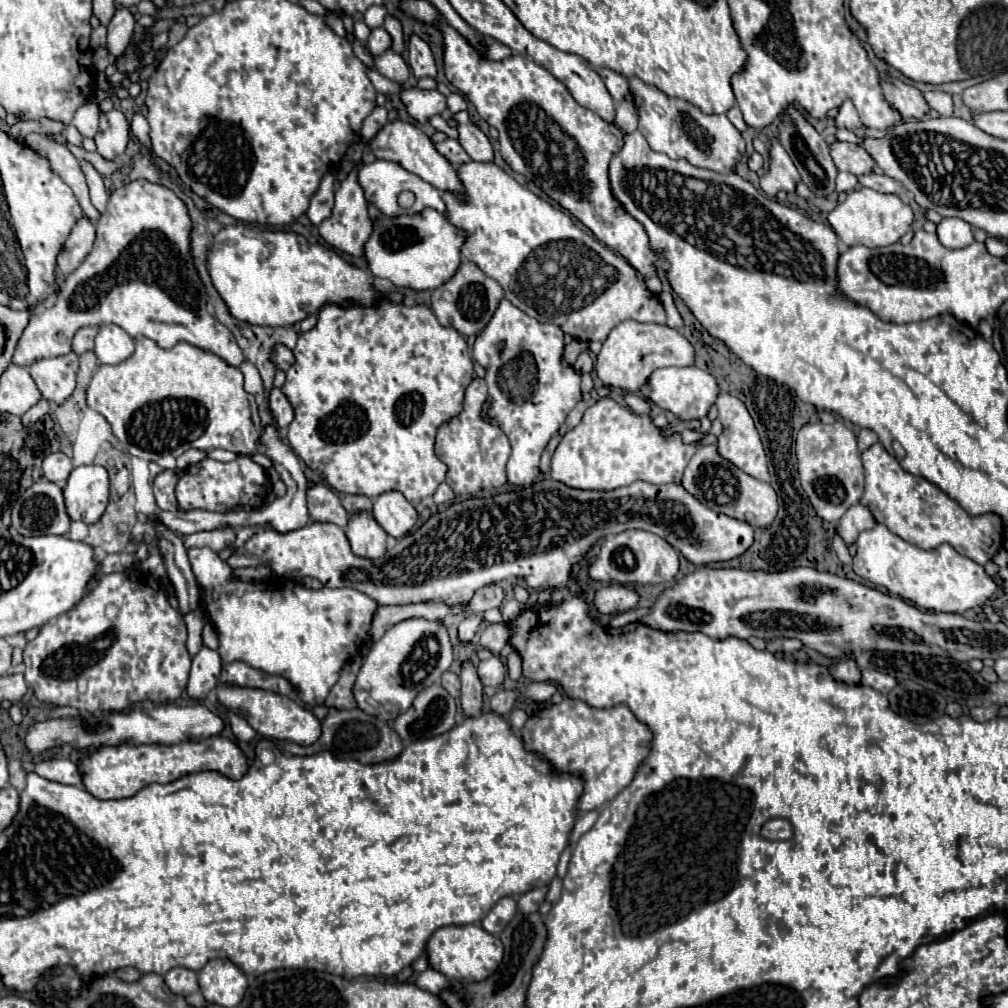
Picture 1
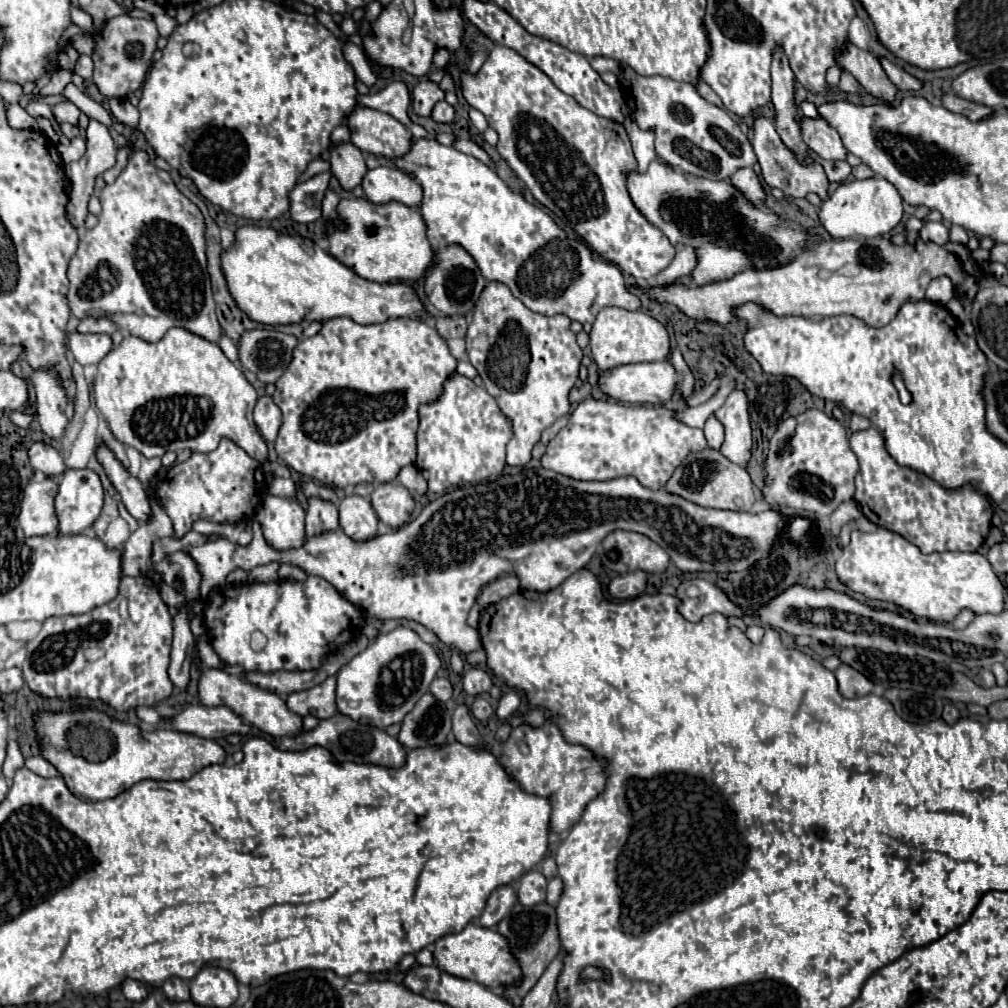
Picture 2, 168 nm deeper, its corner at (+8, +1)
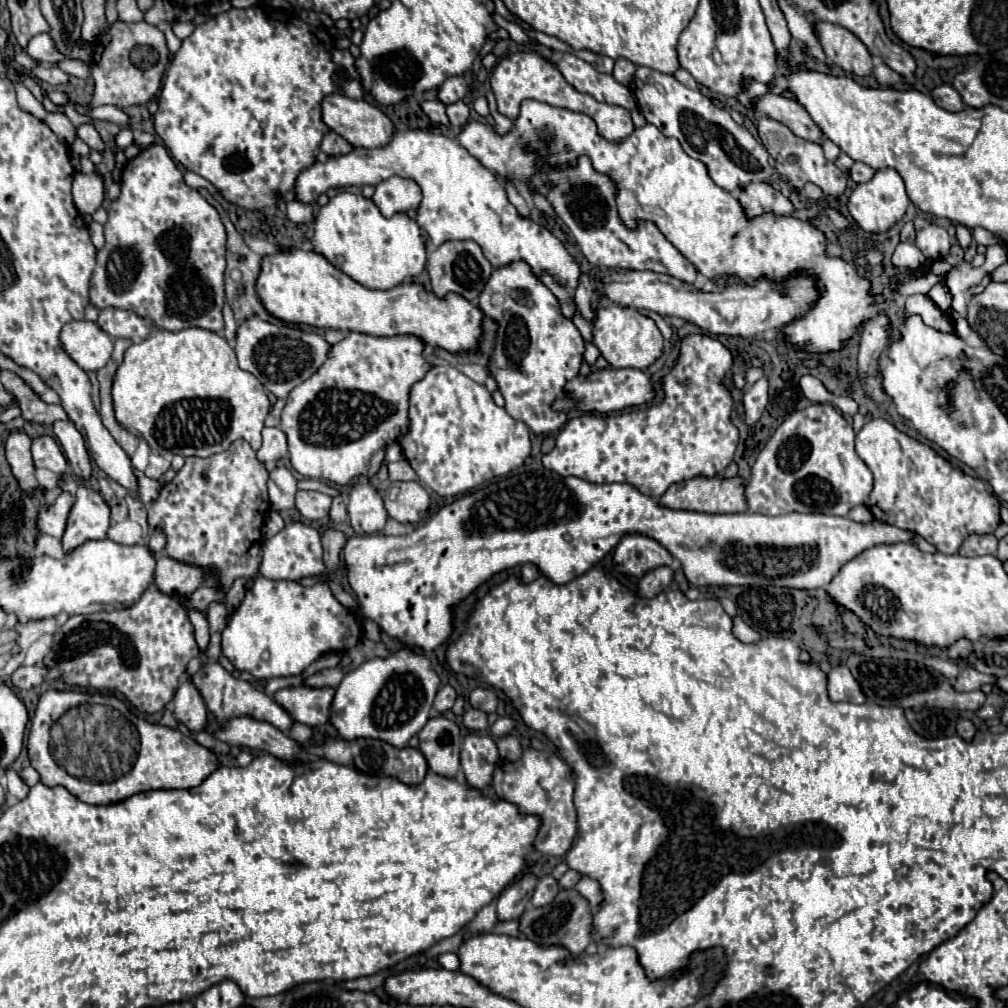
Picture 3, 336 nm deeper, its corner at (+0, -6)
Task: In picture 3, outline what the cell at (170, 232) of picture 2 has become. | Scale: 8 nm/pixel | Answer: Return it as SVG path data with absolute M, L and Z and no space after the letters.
M152 144L150 148L144 148L136 158L126 162L122 176L120 176L120 196L118 200L112 202L108 210L108 222L104 224L104 234L106 234L106 244L96 252L96 266L90 278L90 304L98 310L102 308L122 308L128 312L134 312L146 320L150 320L156 328L164 328L168 332L180 332L184 328L204 328L210 332L222 332L224 330L224 320L222 320L222 306L224 306L224 268L226 268L226 230L220 222L218 212L198 194L198 190L190 188L184 184L182 170L176 166L176 162L170 158L164 146Z

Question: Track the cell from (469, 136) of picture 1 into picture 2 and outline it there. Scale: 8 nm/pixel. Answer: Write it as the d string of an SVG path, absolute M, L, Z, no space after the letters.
M438 101L430 113L430 117L434 121L440 121L440 123L452 123L454 121L454 107L448 105L446 101Z

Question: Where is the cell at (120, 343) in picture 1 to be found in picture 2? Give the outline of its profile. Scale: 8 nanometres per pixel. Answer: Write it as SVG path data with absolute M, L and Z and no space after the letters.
M72 331L68 335L68 349L80 365L94 365L100 363L112 349L112 339L110 335L84 335Z

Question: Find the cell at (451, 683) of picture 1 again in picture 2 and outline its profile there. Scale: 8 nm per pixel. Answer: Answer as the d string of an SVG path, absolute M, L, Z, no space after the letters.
M436 677L430 685L430 693L438 699L438 701L448 701L452 697L452 685L446 677Z

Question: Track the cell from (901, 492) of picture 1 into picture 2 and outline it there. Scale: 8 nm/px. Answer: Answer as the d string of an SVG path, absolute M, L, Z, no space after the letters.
M874 427L852 433L850 447L860 461L854 499L862 503L862 513L872 523L900 533L922 553L976 551L984 543L992 519L992 505L984 493L972 485L946 489L928 475L898 465L886 451L882 433Z

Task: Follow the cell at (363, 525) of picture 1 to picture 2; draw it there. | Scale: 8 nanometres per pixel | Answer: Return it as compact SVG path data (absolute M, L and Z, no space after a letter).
M348 495L340 503L340 527L356 541L366 541L378 533L378 517L372 503L360 495Z

